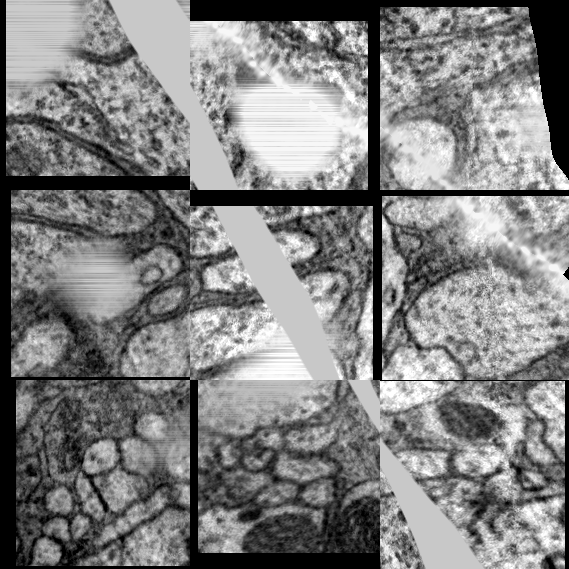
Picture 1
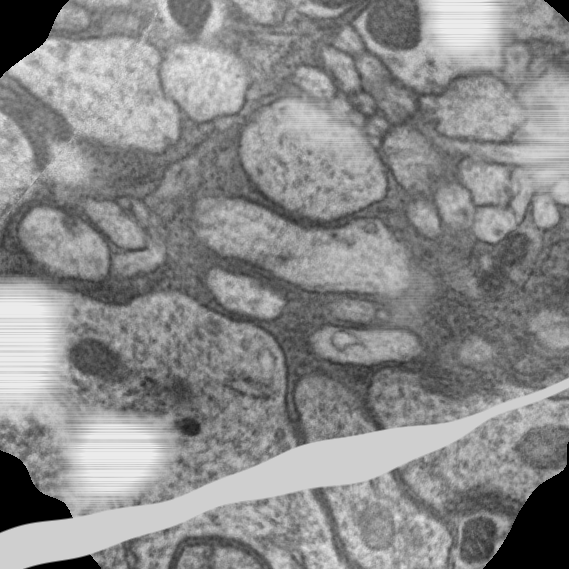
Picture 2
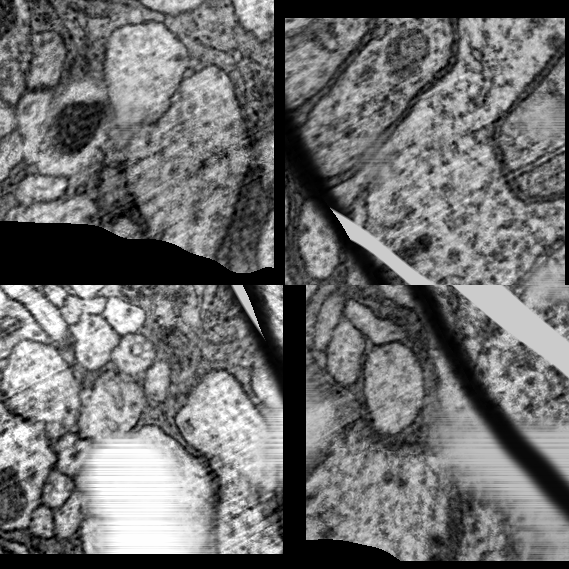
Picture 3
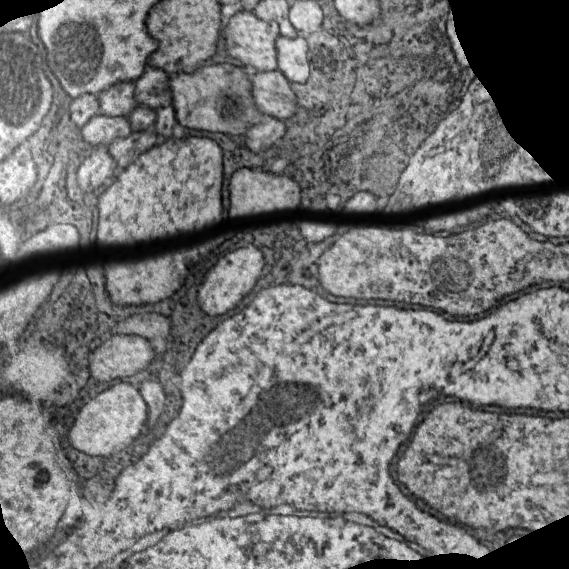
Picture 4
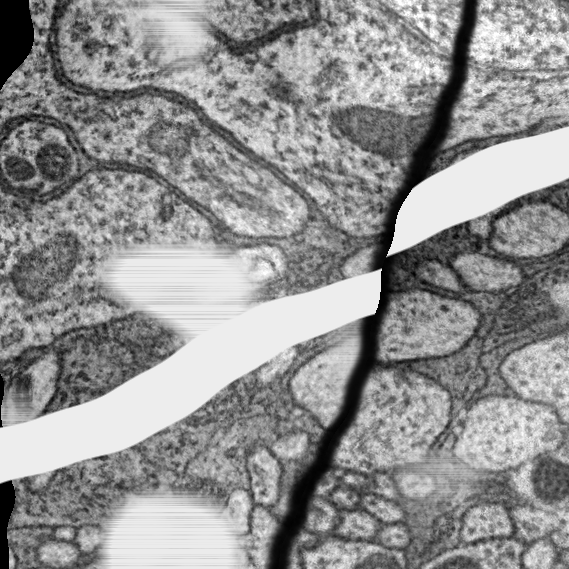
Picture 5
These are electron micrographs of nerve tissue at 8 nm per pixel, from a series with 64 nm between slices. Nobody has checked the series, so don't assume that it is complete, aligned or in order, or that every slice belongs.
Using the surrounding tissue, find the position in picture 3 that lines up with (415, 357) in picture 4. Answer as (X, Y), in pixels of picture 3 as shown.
(450, 127)

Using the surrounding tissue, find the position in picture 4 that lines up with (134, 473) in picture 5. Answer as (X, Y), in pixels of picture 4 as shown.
(389, 44)

